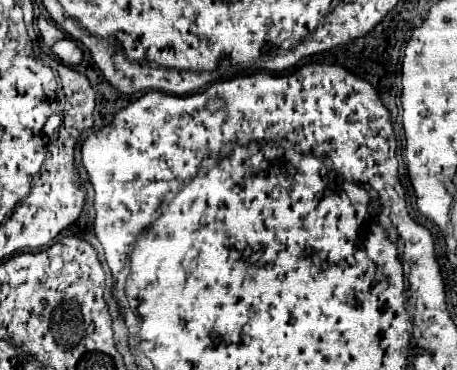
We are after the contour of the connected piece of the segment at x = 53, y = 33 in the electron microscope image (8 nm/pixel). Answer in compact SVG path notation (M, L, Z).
M44 16L38 18L38 30L40 30L40 36L42 36L42 40L44 40L46 46L54 46L58 40L66 38L66 34L54 22L46 20Z

